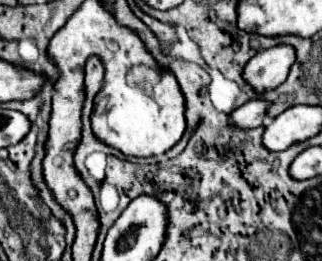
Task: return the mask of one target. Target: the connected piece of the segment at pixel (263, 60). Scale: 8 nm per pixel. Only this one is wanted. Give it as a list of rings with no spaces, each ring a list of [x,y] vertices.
[[[276,45],[264,51],[258,51],[244,67],[244,81],[256,91],[264,93],[276,89],[286,81],[292,63],[296,61],[296,53],[290,45]]]

